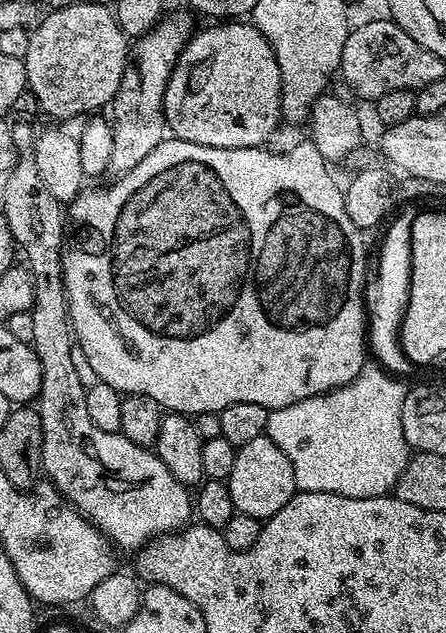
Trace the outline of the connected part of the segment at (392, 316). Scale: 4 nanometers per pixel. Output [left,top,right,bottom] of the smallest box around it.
[365,203,420,377]

